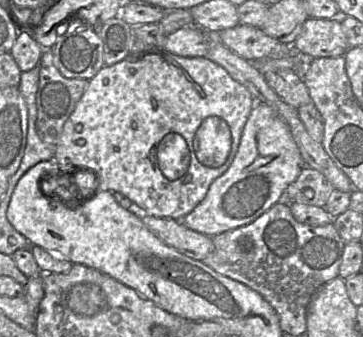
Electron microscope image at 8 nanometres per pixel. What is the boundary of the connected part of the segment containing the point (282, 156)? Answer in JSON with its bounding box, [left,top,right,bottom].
[181,102,305,237]

